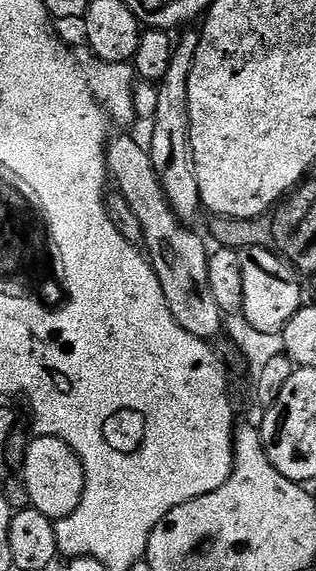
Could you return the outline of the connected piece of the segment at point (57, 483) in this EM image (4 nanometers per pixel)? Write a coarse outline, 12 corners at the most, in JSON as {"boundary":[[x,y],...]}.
{"boundary":[[57,437],[32,438],[21,477],[53,521],[81,505],[83,463]]}

